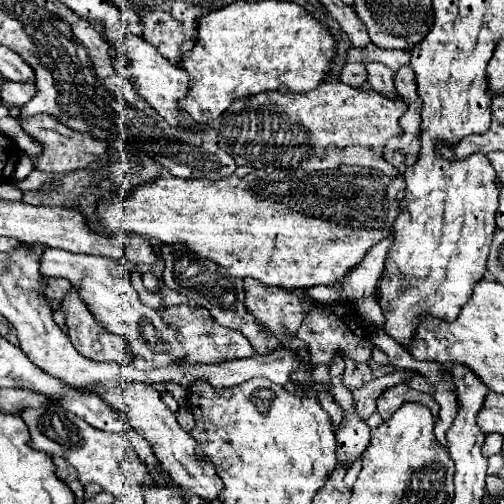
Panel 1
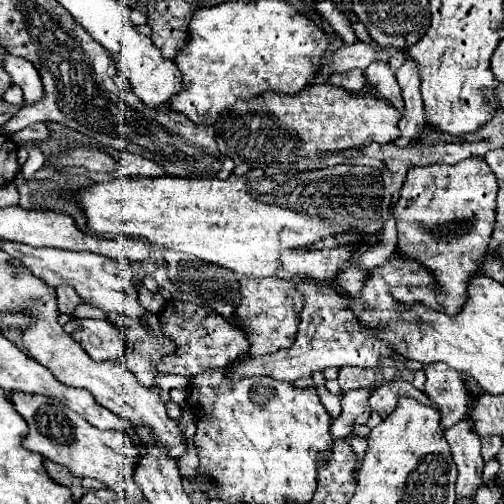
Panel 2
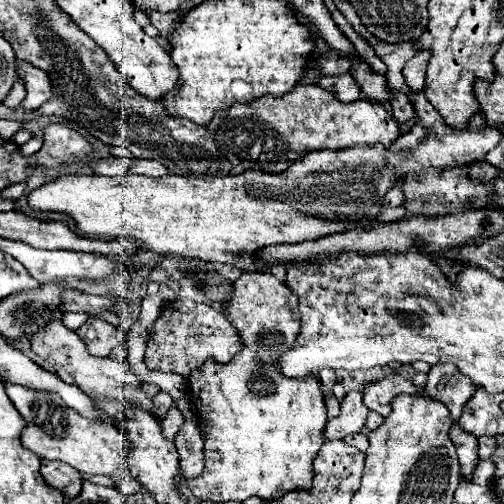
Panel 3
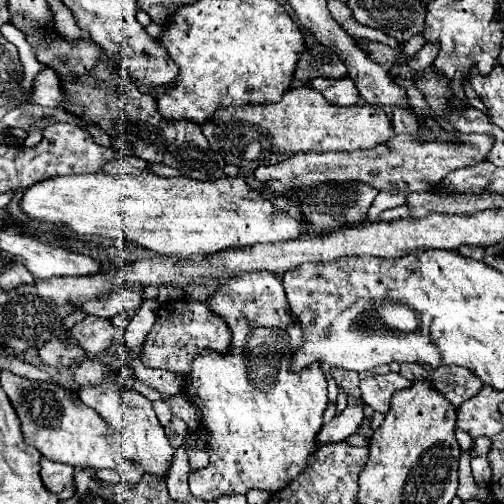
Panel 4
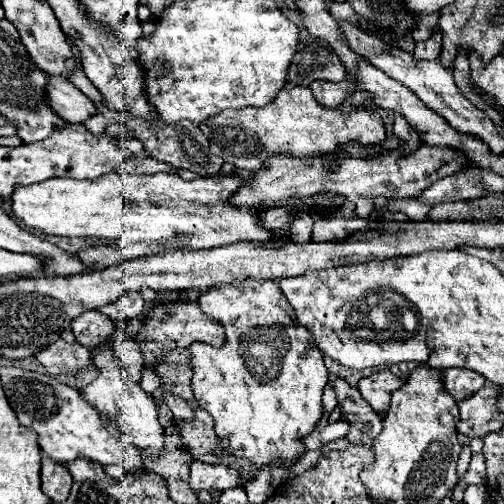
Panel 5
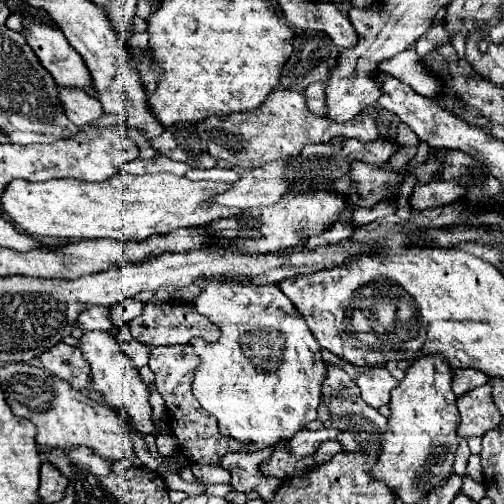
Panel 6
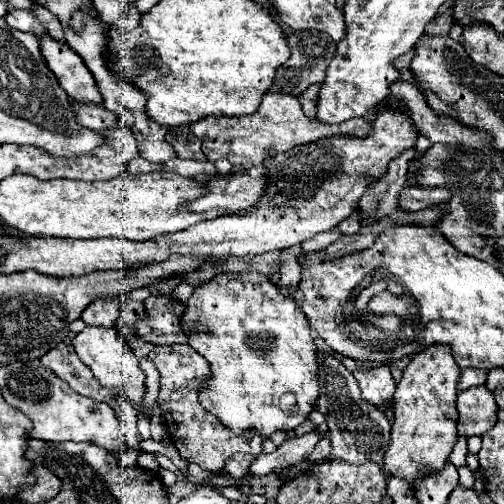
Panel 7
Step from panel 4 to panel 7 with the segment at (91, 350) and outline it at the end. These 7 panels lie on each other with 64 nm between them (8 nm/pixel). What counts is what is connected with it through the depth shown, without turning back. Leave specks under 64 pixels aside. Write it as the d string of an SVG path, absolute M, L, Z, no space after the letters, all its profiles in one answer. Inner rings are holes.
M96 300L96 304L88 304L88 308L82 312L82 320L86 324L98 324L98 326L114 326L122 308L120 300Z

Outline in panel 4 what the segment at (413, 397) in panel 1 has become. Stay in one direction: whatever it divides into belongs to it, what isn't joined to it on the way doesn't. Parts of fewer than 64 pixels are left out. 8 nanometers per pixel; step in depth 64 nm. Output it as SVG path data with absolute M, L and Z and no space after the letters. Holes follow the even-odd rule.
M396 372L368 376L360 382L360 398L368 404L374 412L386 414L390 408L390 398L396 390L408 388L412 382Z

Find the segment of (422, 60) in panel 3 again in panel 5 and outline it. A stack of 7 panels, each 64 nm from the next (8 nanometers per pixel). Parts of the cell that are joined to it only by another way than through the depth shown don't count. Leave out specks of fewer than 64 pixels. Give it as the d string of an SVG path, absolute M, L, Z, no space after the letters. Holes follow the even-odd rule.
M436 32L436 34L432 34L432 38L416 44L414 58L418 58L418 60L436 60L440 56L440 52L442 52L442 36L440 36L440 32Z

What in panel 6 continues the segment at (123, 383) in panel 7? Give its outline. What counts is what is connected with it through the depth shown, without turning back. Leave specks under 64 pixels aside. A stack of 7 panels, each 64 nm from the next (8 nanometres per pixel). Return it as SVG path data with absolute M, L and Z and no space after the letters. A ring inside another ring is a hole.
M84 332L78 338L78 348L84 350L84 358L92 370L92 390L100 392L106 402L110 402L118 412L126 412L138 434L156 434L152 422L152 408L148 404L148 386L144 384L140 372L132 366L130 358L122 352L122 346L112 332Z

